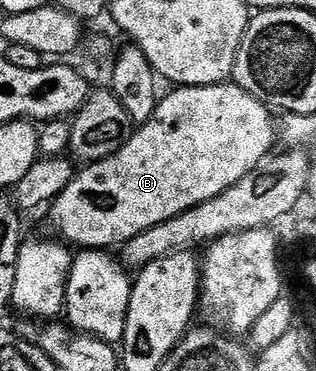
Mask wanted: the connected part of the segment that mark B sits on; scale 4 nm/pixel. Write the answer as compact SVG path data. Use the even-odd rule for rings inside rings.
M232 81L217 83L215 86L203 85L202 87L184 87L178 86L171 90L169 96L162 98L154 110L153 116L140 124L130 135L120 149L118 149L111 157L100 159L97 163L90 163L82 166L80 170L74 174L71 185L67 185L67 189L63 189L63 193L58 199L53 200L51 210L53 210L53 227L58 231L60 238L66 244L72 245L77 249L117 249L127 241L131 241L131 237L135 237L139 233L143 233L147 229L151 229L155 225L159 225L163 221L167 221L176 215L182 215L184 211L190 211L193 207L198 207L201 203L211 201L219 194L225 192L231 186L235 185L239 179L245 177L249 171L258 165L274 150L274 143L277 143L277 125L275 117L271 114L272 110L261 100L247 93L242 87Z

